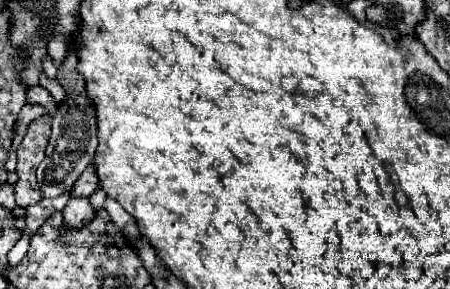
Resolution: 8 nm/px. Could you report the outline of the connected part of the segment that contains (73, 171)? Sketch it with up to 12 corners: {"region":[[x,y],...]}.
{"region":[[60,103],[38,167],[44,197],[70,191],[92,163],[96,109]]}

